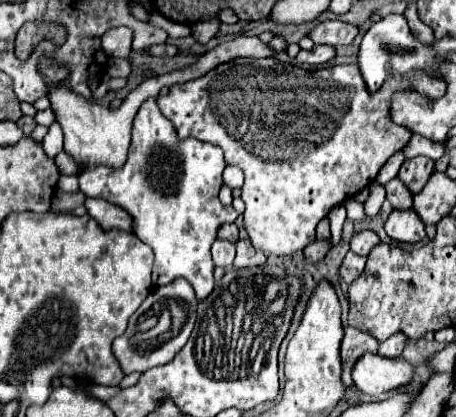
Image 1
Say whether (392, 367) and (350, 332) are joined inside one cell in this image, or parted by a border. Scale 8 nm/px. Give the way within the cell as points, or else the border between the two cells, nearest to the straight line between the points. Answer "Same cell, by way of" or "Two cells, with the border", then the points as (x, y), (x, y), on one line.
Two cells, with the border (353, 385), (352, 370), (354, 369), (356, 362), (360, 358), (363, 358), (364, 354), (377, 353)

